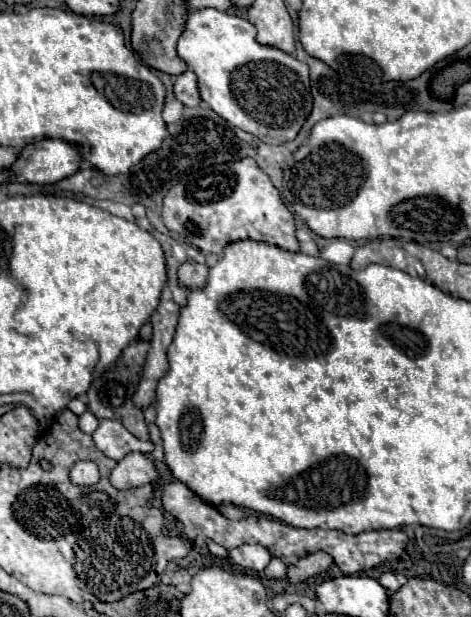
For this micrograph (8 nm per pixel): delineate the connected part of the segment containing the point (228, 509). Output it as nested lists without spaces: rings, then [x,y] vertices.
[[[221,504],[219,512],[225,518],[229,518],[229,520],[241,520],[241,518],[245,518],[245,510],[239,508],[239,506],[233,506],[233,504]]]

